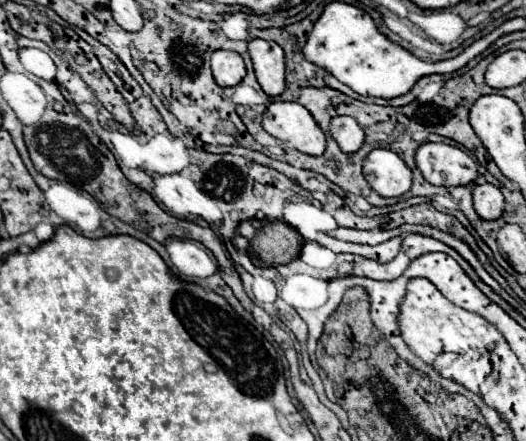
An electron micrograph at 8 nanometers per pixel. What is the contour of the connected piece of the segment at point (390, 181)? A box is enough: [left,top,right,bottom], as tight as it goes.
[363,149,411,197]

